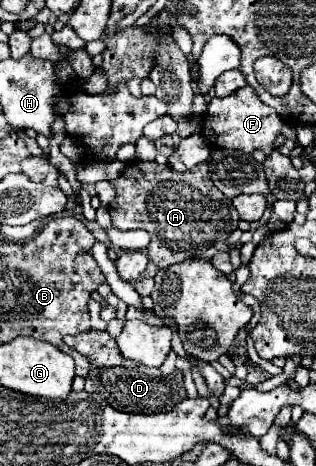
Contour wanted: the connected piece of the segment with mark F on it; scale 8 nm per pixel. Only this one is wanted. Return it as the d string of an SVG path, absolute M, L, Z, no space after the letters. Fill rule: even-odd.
M243 86L235 94L227 98L215 96L207 104L201 132L209 140L209 144L215 148L233 148L233 150L243 150L249 154L253 150L263 150L265 154L271 154L275 150L275 138L281 134L283 126L285 126L283 118L279 118L279 114L275 114L271 106L263 104L251 86Z

